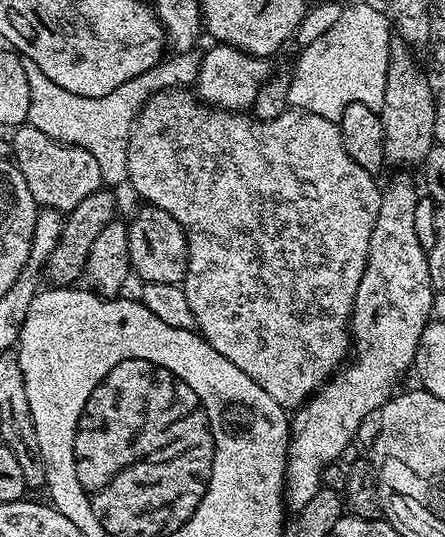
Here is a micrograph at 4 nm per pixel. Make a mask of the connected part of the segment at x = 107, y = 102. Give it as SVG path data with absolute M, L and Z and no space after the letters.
M196 51L168 55L150 71L122 83L122 87L114 87L110 95L83 97L66 91L66 87L58 87L54 79L46 79L38 63L23 60L22 68L30 89L27 124L38 127L38 131L50 135L50 139L60 141L63 145L77 145L90 151L98 163L101 182L108 187L123 186L128 180L128 140L140 109L158 89L178 89L196 83L200 61L201 54Z

